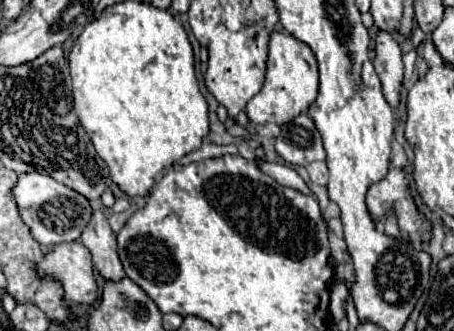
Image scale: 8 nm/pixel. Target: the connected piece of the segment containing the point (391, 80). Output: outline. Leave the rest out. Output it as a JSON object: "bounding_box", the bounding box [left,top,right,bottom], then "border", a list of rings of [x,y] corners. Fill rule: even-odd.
{"bounding_box":[375,32,403,108],"border":[[[387,32],[377,34],[375,46],[375,72],[381,80],[383,96],[391,108],[399,106],[399,90],[403,80],[403,62],[401,62],[401,48]]]}

